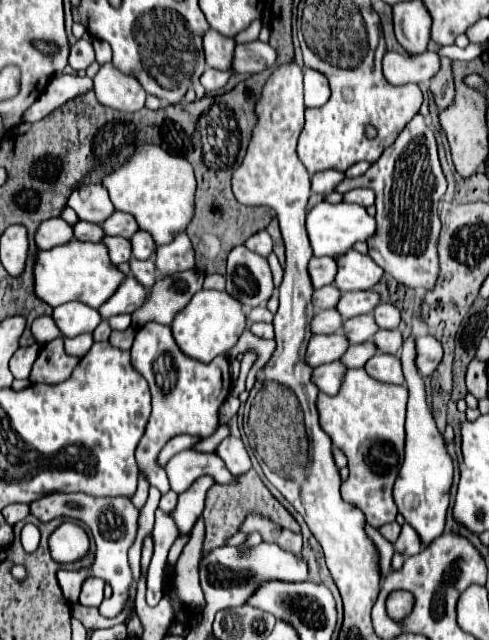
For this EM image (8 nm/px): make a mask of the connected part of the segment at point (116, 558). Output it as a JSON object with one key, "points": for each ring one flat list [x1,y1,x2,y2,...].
{"points":[[76,492,76,494,64,494,64,498,66,498,64,504,68,504,66,508,34,510,34,516,38,520,42,520,42,522,50,522,56,516,66,516,66,518,74,518,74,520,84,522,90,528,92,538,96,542,96,560,92,564,92,568,88,568,88,570,76,570,76,572,58,570,58,580,60,580,60,574,84,574,88,578,90,576,102,578,106,584,110,584,113,594,110,598,104,599,100,604,100,614,107,618,114,618,116,614,122,612,123,608,126,608,128,590,133,580,130,562,128,562,128,550,130,550,130,546,136,540,138,514,140,512,132,504,132,500,126,498,126,496,120,496,120,498,110,498,110,496,106,496,106,498,94,498,94,496,86,496,86,494]]}

